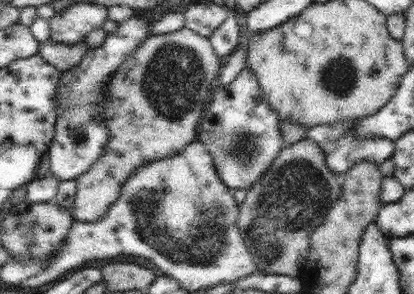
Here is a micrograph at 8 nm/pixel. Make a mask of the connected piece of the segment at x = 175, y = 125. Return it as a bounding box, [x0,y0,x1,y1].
[72,26,223,223]

